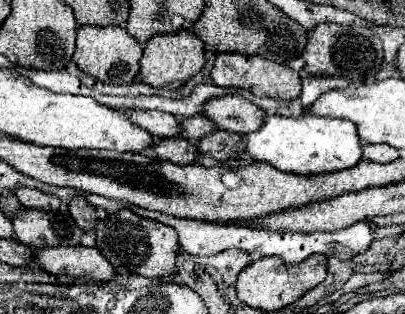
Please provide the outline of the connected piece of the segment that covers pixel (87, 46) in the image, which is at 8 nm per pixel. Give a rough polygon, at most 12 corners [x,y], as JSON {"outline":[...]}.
{"outline":[[80,26],[74,62],[132,84],[142,46],[122,26]]}

